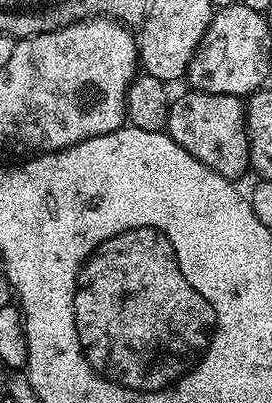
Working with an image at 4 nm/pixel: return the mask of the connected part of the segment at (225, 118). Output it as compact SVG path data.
M201 90L187 92L181 98L173 97L168 108L168 124L166 133L194 160L206 164L218 176L229 180L237 180L245 173L249 173L248 165L248 133L246 132L246 120L244 119L245 103L235 94L207 94Z

